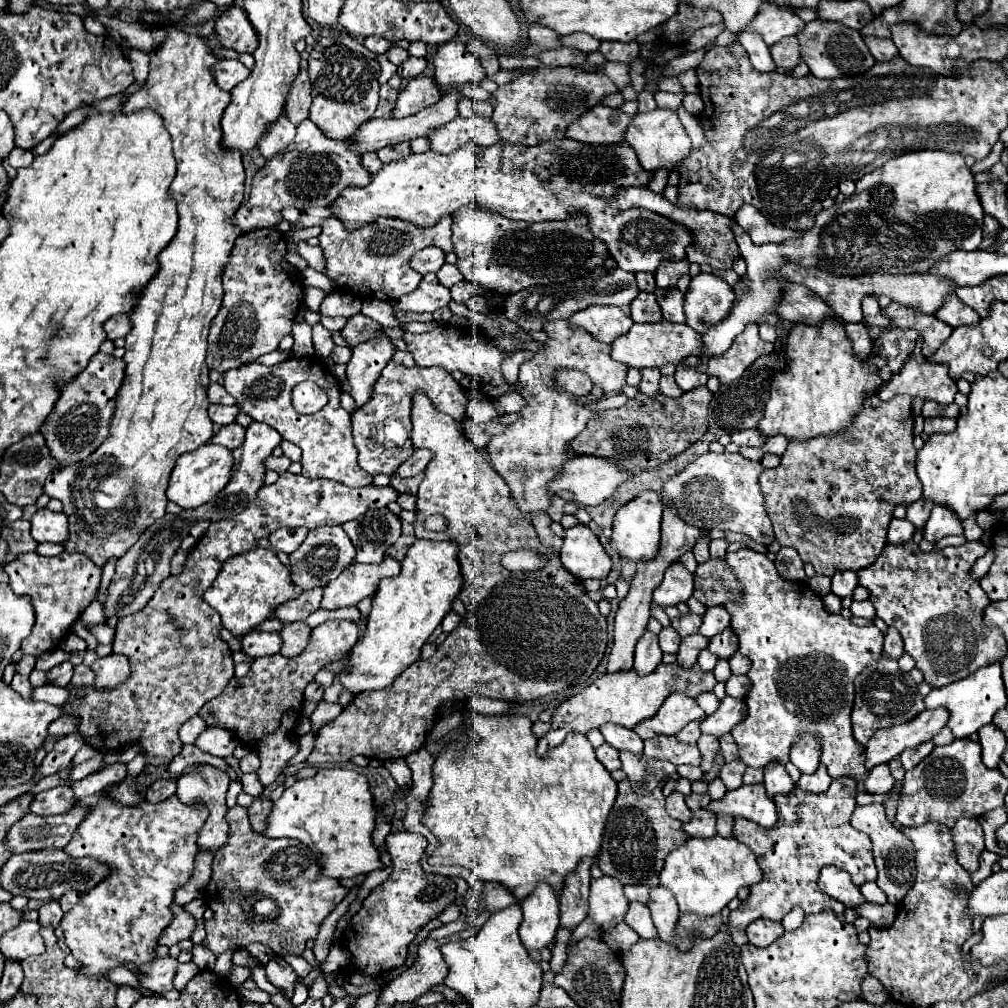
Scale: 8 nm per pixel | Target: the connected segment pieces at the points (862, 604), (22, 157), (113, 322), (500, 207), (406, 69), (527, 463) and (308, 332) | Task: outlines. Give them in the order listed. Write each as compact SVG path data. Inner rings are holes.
M852 601L850 611L854 617L866 617L866 619L874 619L874 615L876 615L870 601Z
M12 149L12 153L8 155L8 163L14 167L14 169L20 169L20 167L28 167L34 159L34 153L32 151L24 151L24 149Z
M116 315L104 323L104 329L106 329L108 339L114 341L118 337L126 337L126 333L132 329L132 323L128 315Z
M564 139L560 143L548 143L538 147L522 147L512 145L506 141L498 141L490 147L480 147L474 143L466 143L460 149L438 155L432 151L420 153L420 155L406 155L398 161L384 163L378 173L370 175L370 183L366 187L346 187L342 189L340 197L332 201L330 209L336 219L344 223L348 231L356 231L368 223L374 223L378 217L392 217L402 219L418 227L432 227L442 215L452 215L454 211L478 205L488 211L496 211L502 217L514 219L514 221L552 221L552 219L570 219L574 211L588 217L590 231L600 237L606 245L610 255L616 259L616 263L630 271L650 271L654 273L662 259L682 259L686 257L684 249L692 243L688 229L682 225L674 225L666 217L660 217L658 213L648 213L646 209L626 209L616 211L608 205L608 199L614 197L618 187L640 187L646 185L652 179L652 173L644 171L638 163L636 155L628 145L612 145L612 147L594 147L594 145L582 145L572 139Z
M408 57L398 67L398 75L400 77L418 77L424 69L426 69L426 61L424 59L420 59L420 57Z
M566 319L548 323L544 327L544 331L550 337L544 343L544 349L520 365L518 379L522 385L522 395L528 401L528 405L520 411L522 419L512 423L502 435L492 437L492 441L488 443L488 449L486 449L494 471L498 475L502 475L508 483L512 483L512 475L520 475L516 467L526 471L524 477L518 477L520 481L510 487L516 505L526 515L530 515L530 511L548 509L550 493L548 493L546 485L562 469L564 461L568 461L572 457L572 451L566 449L566 443L570 439L574 439L580 431L584 431L586 421L594 415L594 411L586 409L584 405L578 405L572 395L552 389L554 373L560 369L586 371L586 375L592 379L592 383L602 387L606 397L616 395L618 389L626 385L626 373L628 373L628 365L618 363L610 357L610 345L604 345L604 343L588 337L586 333L580 333L580 329L570 329Z
M294 321L292 323L292 355L294 357L312 357L314 355L314 343L312 343L312 327L308 323Z

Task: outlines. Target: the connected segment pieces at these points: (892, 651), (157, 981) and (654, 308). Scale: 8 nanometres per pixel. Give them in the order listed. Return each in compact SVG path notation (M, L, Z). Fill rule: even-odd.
M888 627L886 635L884 635L884 651L882 651L886 657L900 657L904 653L904 643L902 643L902 637L900 633L894 629L894 627Z
M164 957L164 959L154 959L150 963L140 965L140 985L144 989L150 989L154 993L164 993L172 989L172 979L176 975L176 967L178 961L172 957Z
M638 293L630 303L630 317L634 323L660 323L662 313L654 293Z

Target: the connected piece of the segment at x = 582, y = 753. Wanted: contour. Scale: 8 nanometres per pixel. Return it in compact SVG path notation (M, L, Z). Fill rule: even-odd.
M474 711L466 719L464 729L466 729L466 733L464 735L454 735L448 741L446 749L434 761L434 771L432 771L434 785L428 793L426 809L420 817L420 821L422 821L422 825L426 825L434 833L434 837L440 841L440 845L428 857L428 863L430 865L462 865L462 867L474 871L482 881L498 881L498 883L506 885L514 893L514 897L518 897L518 899L528 897L540 881L550 883L554 889L560 889L562 883L564 883L564 877L576 869L580 857L584 857L584 855L592 855L594 859L598 857L600 837L602 837L602 831L604 831L604 821L606 821L606 817L608 817L608 813L614 805L614 799L616 799L616 781L610 777L610 773L604 769L604 765L596 759L594 747L590 745L590 741L582 733L570 733L562 745L548 751L546 757L538 757L538 753L536 753L538 739L532 733L532 721L526 715L510 715L510 713L480 715L480 713Z

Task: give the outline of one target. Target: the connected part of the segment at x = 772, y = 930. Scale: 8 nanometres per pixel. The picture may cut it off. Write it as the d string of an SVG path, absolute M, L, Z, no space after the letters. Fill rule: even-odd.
M756 919L746 927L746 935L752 945L756 947L768 947L784 933L782 923L770 921L770 919Z

